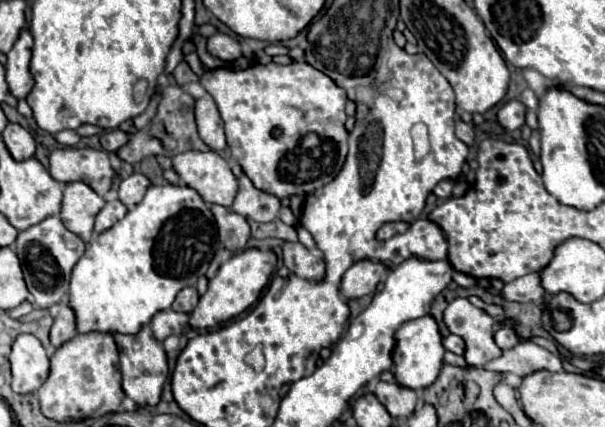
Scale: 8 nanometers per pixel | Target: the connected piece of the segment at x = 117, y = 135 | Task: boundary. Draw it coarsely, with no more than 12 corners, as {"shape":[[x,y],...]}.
{"shape":[[121,130],[101,134],[101,148],[119,150],[129,136]]}

